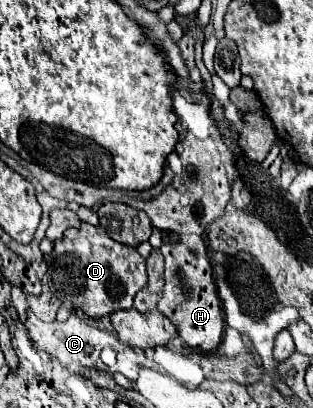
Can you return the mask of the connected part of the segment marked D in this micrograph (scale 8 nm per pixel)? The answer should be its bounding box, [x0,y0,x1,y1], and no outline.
[47,224,147,318]

